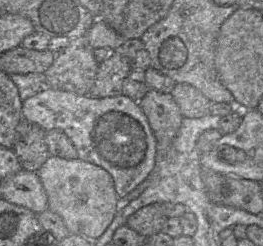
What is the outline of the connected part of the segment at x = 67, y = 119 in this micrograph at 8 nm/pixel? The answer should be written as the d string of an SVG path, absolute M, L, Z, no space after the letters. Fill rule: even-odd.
M43 87L37 94L22 102L21 113L23 119L37 124L44 131L57 129L64 132L75 147L79 159L97 165L110 174L119 199L143 182L154 168L157 140L139 103L125 95L96 98Z

